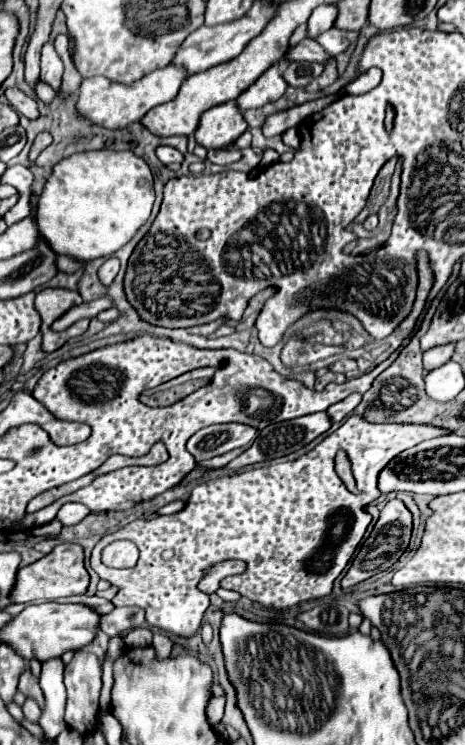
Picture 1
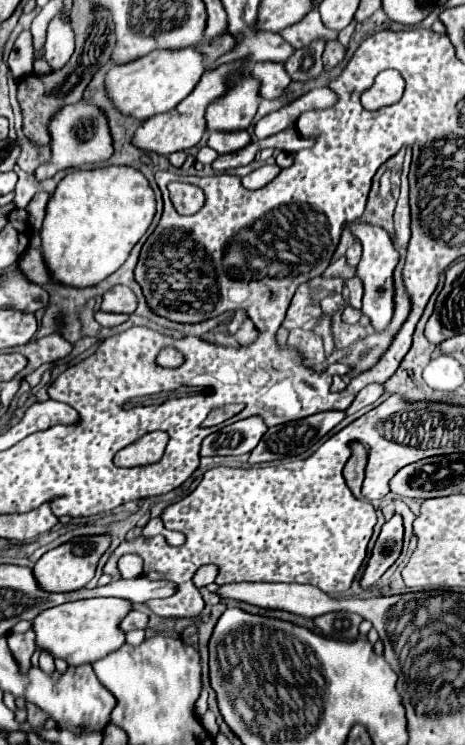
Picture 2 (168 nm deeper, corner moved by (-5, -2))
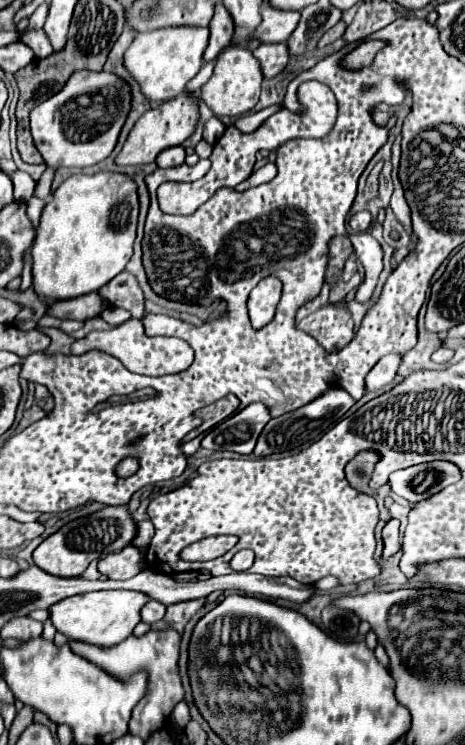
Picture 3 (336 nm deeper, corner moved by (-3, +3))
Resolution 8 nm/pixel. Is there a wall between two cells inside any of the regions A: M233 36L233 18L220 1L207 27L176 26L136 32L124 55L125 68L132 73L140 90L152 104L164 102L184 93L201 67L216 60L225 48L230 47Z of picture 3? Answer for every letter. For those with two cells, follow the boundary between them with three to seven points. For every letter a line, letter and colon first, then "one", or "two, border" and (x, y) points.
A: two, border (208, 26), (209, 36), (202, 55), (203, 64)

